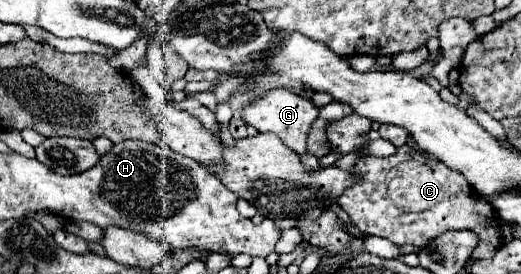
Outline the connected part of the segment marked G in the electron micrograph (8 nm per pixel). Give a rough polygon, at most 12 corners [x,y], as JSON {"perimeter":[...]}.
{"perimeter":[[270,89],[242,119],[306,153],[318,107],[288,89]]}

